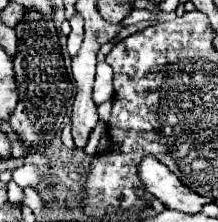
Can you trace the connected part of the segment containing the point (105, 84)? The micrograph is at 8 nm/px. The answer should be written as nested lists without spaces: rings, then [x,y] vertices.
[[[97,63],[97,75],[95,75],[95,91],[93,101],[99,105],[101,101],[107,101],[113,95],[113,69],[105,63]]]

